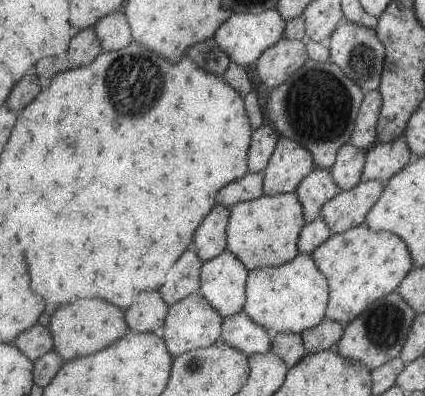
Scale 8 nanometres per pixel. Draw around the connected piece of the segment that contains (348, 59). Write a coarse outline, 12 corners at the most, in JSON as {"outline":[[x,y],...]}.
{"outline":[[342,20],[328,61],[363,93],[378,89],[384,45],[373,28]]}

